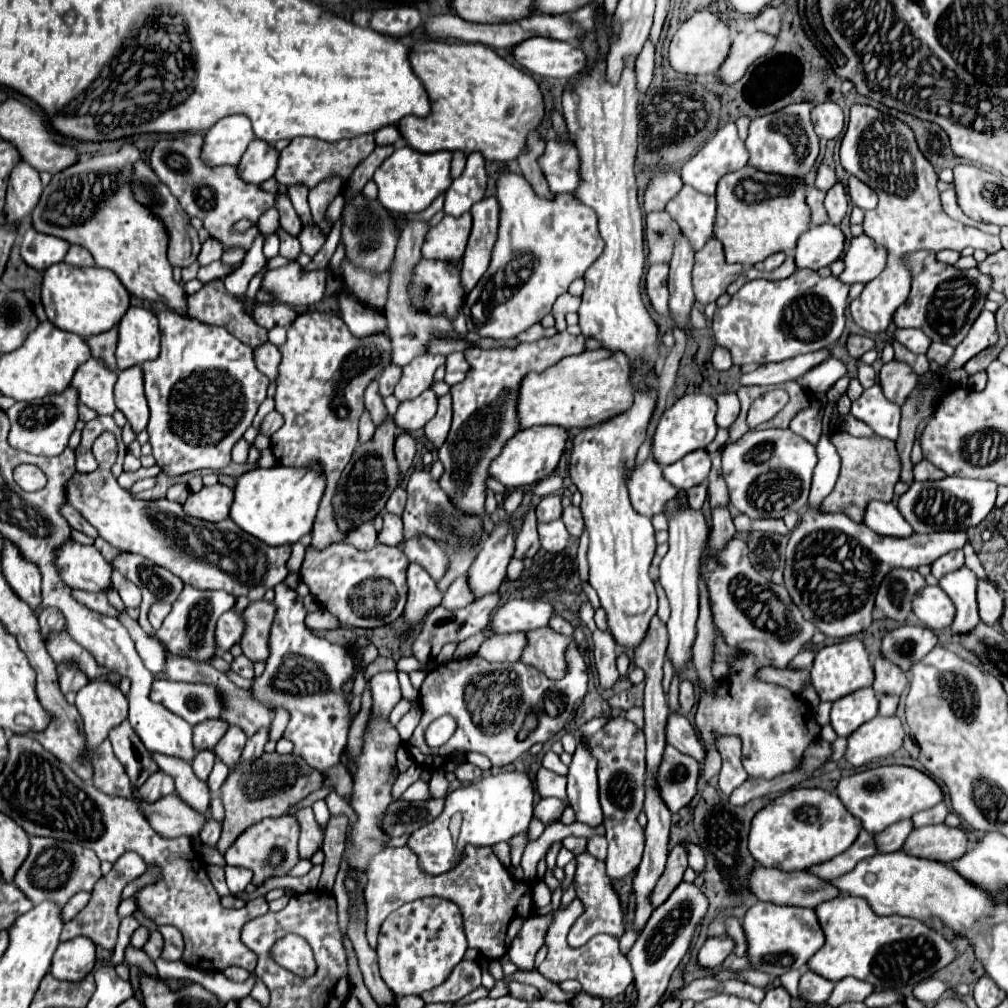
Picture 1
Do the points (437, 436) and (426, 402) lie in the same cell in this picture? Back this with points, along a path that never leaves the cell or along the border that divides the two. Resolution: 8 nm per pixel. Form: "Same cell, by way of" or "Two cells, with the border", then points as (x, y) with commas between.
Two cells, with the border (422, 432), (425, 428), (425, 425), (435, 416), (435, 413), (437, 412), (438, 398)

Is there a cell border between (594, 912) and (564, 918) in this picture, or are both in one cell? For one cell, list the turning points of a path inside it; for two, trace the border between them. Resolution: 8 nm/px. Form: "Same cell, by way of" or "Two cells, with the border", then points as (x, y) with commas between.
Two cells, with the border (577, 898), (581, 900), (584, 911), (582, 916), (575, 921), (568, 934), (568, 942), (571, 945)

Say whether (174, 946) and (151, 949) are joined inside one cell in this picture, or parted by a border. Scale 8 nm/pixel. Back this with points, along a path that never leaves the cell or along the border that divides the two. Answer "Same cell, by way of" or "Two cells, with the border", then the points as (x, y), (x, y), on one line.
Two cells, with the border (158, 929), (161, 932), (161, 935), (164, 937), (164, 949), (160, 957)

